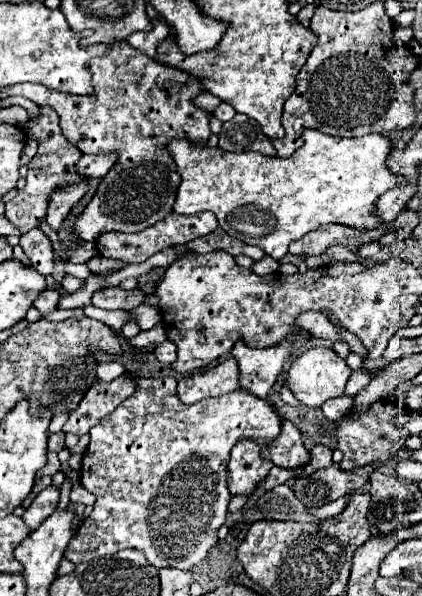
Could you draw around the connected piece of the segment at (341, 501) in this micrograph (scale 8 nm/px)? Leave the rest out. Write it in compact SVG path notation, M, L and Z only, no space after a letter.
M344 496L335 501L329 502L319 508L309 508L309 511L319 519L326 519L340 513L346 507L348 497Z

